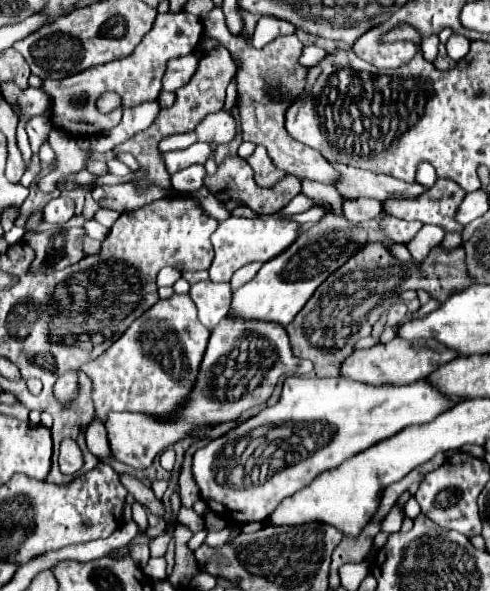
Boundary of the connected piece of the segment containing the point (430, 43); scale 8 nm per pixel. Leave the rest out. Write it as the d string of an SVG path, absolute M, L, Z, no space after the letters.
M430 35L422 41L422 51L424 57L428 57L428 61L434 61L434 57L438 55L438 35Z

